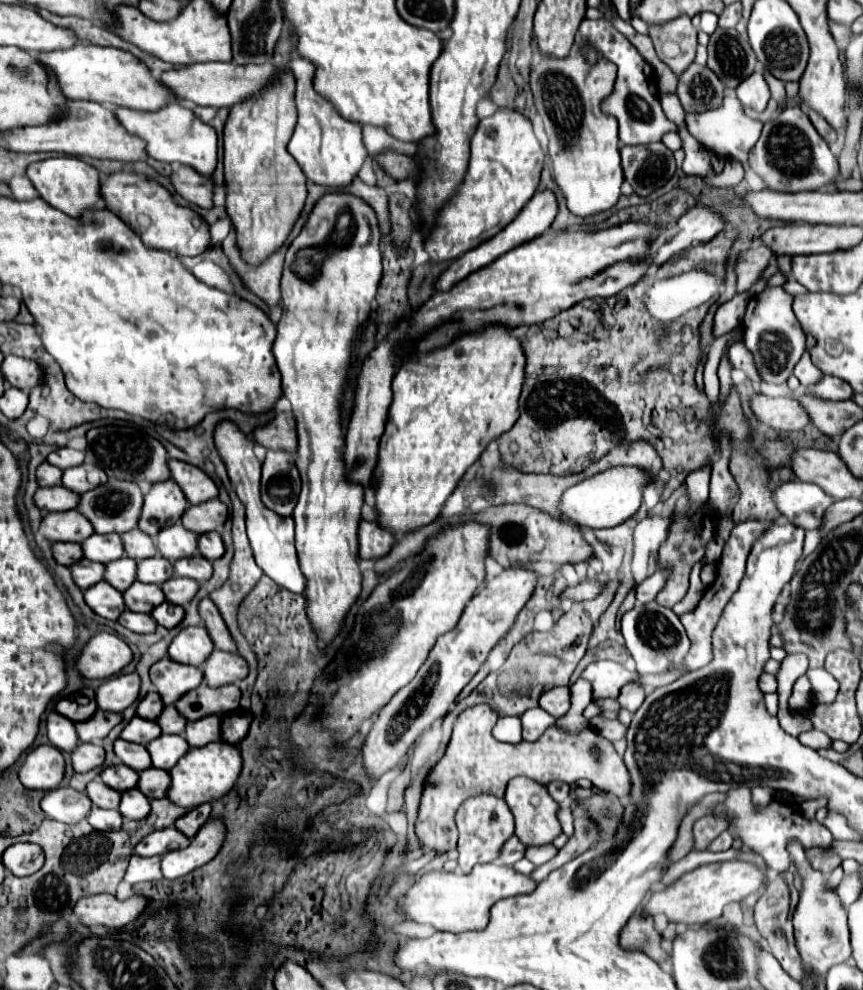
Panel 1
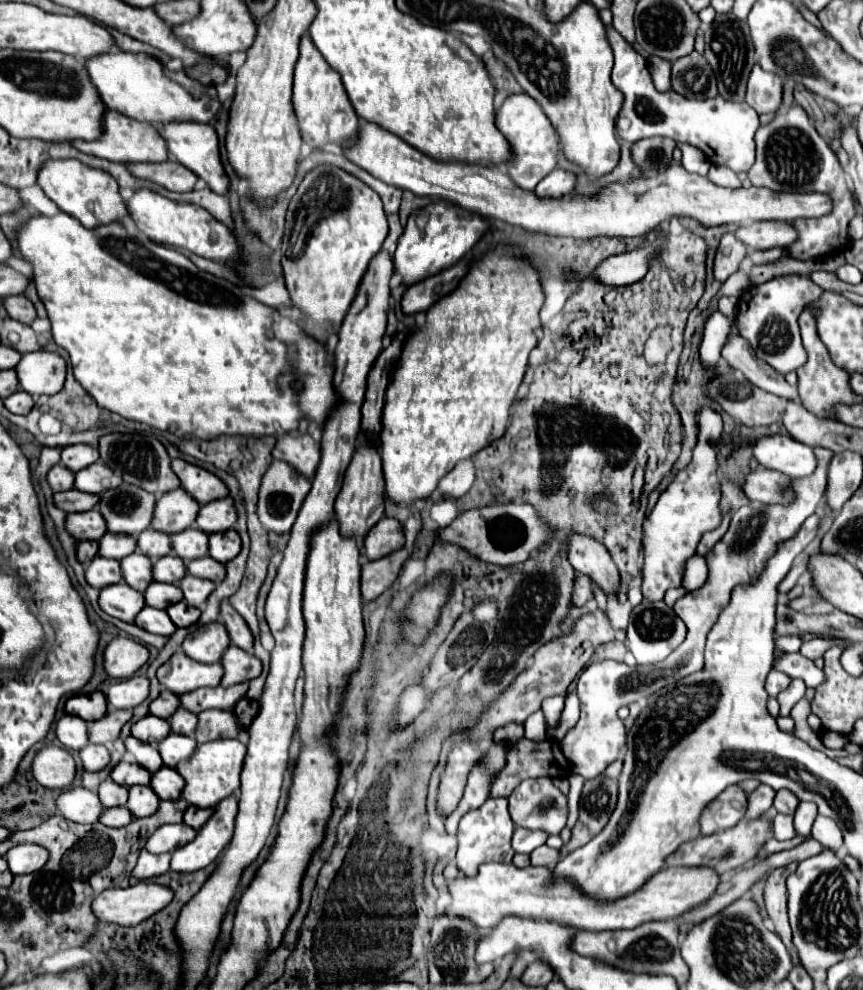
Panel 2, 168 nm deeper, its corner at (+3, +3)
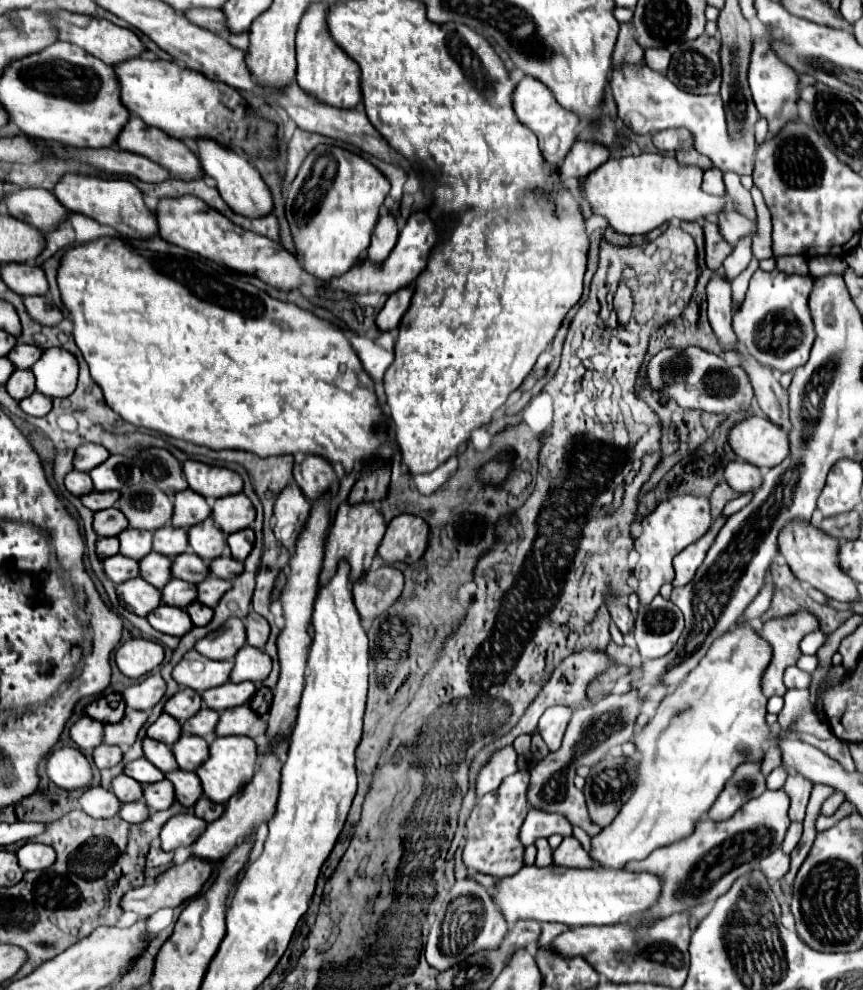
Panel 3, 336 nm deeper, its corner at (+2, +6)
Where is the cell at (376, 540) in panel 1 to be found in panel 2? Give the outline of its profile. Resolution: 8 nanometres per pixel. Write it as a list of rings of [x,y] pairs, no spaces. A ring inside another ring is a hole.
[[[384,517],[380,523],[376,523],[370,533],[364,539],[364,549],[368,559],[380,559],[388,553],[394,553],[396,549],[402,549],[406,543],[402,523],[398,519]]]

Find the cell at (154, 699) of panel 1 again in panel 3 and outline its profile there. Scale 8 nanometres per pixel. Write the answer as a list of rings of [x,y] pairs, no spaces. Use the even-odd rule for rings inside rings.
[[[181,688],[177,694],[173,694],[167,702],[165,702],[165,712],[171,714],[175,720],[185,722],[185,718],[191,718],[197,710],[201,708],[201,696],[195,690],[189,688]]]

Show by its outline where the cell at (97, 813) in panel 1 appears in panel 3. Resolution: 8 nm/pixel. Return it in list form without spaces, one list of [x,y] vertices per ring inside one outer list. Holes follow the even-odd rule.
[[[141,800],[121,804],[121,810],[119,810],[119,818],[123,818],[125,822],[143,822],[147,818],[147,814],[149,814],[149,810],[145,810],[145,802],[141,802]]]

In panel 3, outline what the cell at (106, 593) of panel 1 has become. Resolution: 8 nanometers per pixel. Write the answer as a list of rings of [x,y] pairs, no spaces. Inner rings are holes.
[[[131,578],[117,586],[119,604],[137,616],[145,616],[145,614],[149,614],[149,610],[157,608],[161,604],[159,596],[161,596],[161,592],[157,588],[145,584],[143,578]]]

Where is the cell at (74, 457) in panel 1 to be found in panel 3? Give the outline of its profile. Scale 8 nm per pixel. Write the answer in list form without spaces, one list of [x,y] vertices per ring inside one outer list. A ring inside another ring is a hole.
[[[83,444],[75,450],[73,468],[77,468],[79,472],[89,472],[89,470],[93,470],[93,466],[99,466],[107,458],[109,458],[107,448],[99,446],[99,444]]]

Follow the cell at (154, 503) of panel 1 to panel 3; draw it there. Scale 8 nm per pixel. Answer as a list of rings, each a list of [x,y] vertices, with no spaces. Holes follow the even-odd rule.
[[[191,488],[181,490],[173,498],[173,518],[171,524],[175,528],[189,528],[193,524],[203,522],[211,514],[209,504],[201,494],[195,494]]]

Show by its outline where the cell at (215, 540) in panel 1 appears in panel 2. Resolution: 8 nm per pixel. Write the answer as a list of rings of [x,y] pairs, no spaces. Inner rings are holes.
[[[236,529],[210,535],[210,555],[220,563],[232,561],[240,553],[240,549],[242,549],[242,541]]]

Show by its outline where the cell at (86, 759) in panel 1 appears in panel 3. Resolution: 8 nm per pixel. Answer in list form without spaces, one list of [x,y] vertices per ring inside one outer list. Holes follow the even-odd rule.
[[[99,744],[95,750],[93,750],[93,762],[95,766],[101,770],[101,768],[111,768],[115,764],[121,762],[121,748],[119,746],[109,746],[109,744]]]

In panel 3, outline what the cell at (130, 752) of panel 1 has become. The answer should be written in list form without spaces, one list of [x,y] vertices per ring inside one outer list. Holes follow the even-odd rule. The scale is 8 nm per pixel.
[[[145,738],[143,740],[143,754],[145,758],[157,766],[159,770],[163,772],[169,772],[169,770],[175,770],[177,768],[177,762],[173,762],[173,752],[169,746],[157,742],[157,740],[151,740],[151,738]]]

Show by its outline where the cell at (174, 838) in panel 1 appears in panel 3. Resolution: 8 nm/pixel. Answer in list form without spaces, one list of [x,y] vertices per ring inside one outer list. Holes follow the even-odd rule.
[[[191,812],[175,816],[161,830],[161,848],[175,850],[179,846],[191,846],[203,834],[205,826],[207,824]]]

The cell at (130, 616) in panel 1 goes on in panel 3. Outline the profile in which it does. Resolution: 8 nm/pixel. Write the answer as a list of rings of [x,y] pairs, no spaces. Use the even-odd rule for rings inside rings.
[[[159,604],[155,610],[151,610],[147,614],[149,624],[163,632],[163,634],[171,634],[171,636],[183,636],[185,632],[191,630],[193,622],[189,622],[189,616],[185,616],[183,608],[175,608],[175,606],[167,606],[167,604]]]

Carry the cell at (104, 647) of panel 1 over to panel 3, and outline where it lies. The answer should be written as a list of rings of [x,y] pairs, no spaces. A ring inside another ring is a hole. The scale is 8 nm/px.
[[[133,638],[119,646],[115,652],[115,662],[127,678],[137,680],[157,668],[163,662],[163,656],[161,644],[145,638]]]

